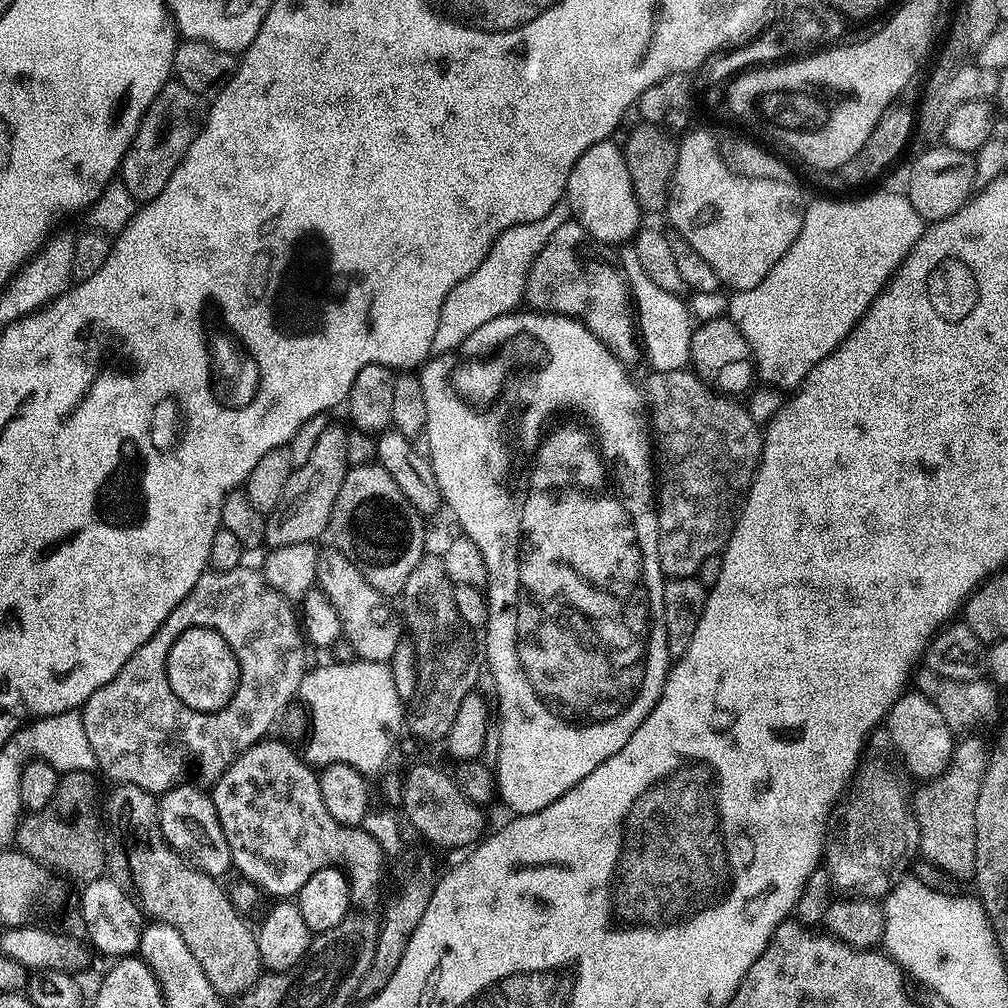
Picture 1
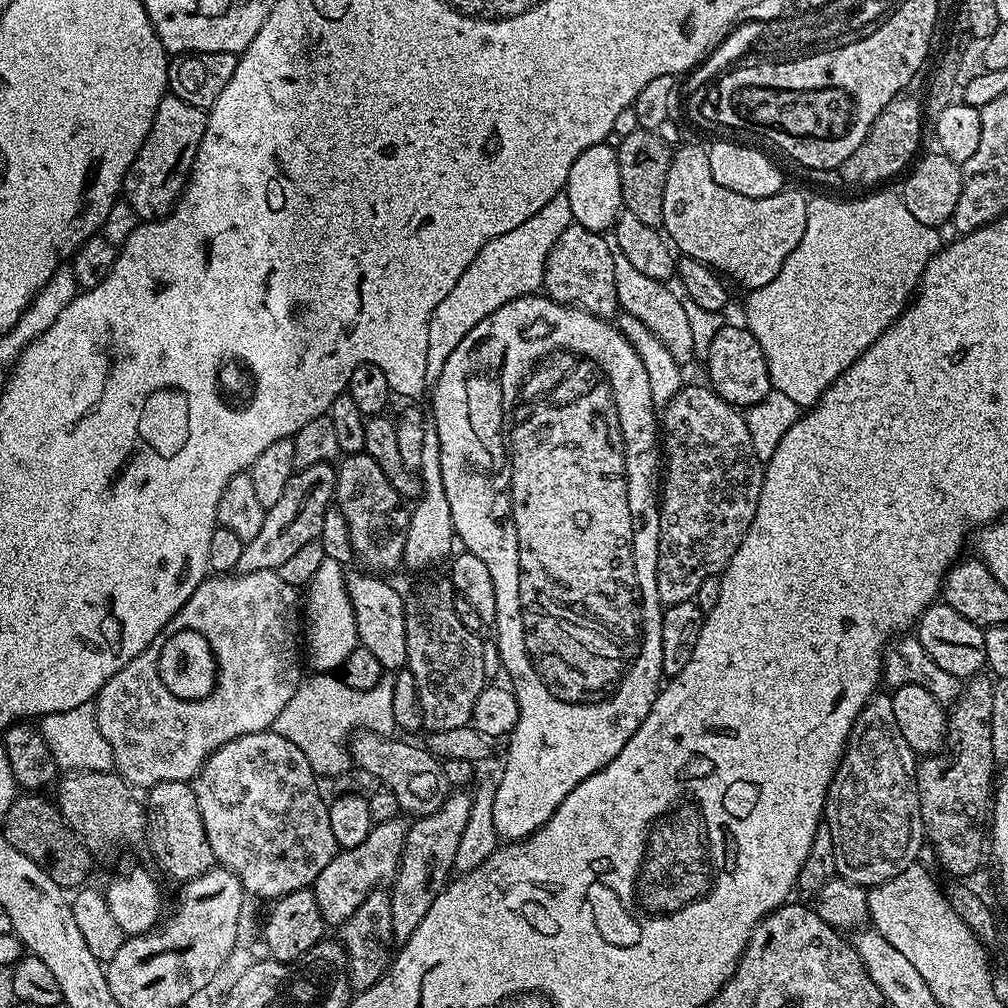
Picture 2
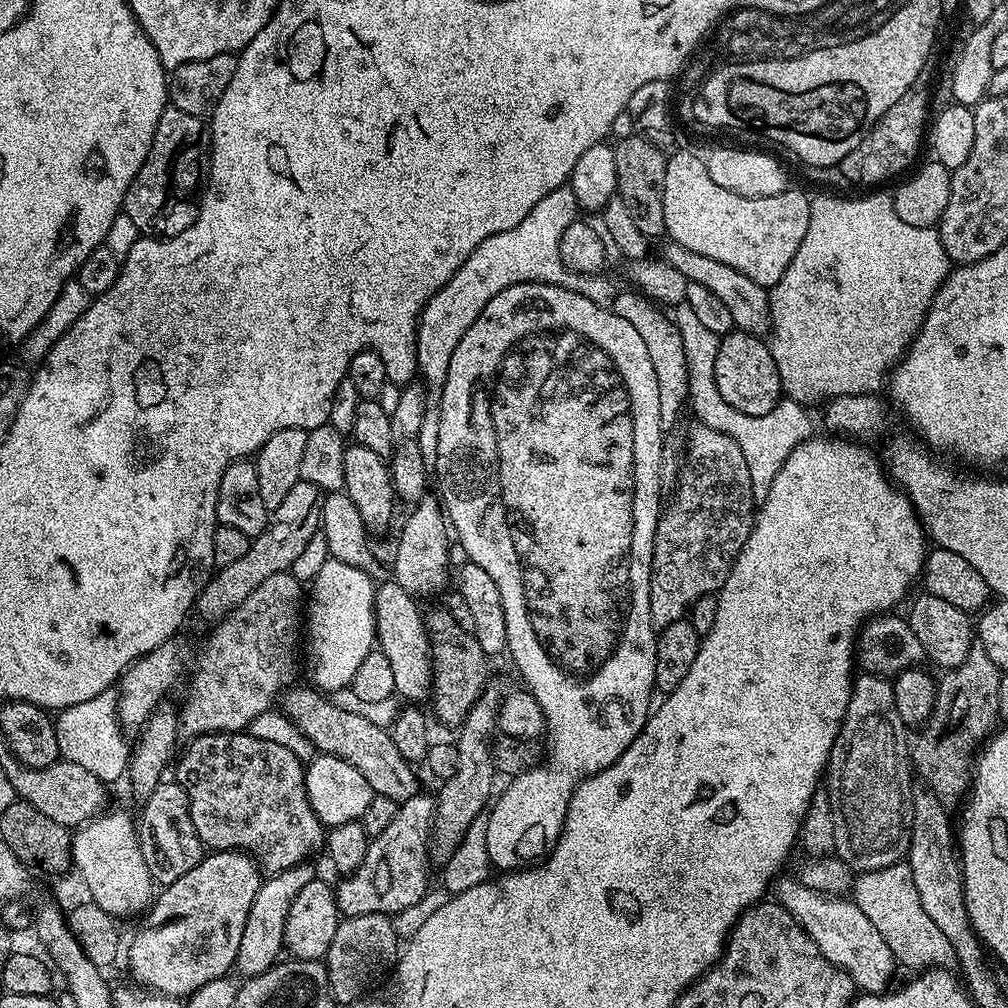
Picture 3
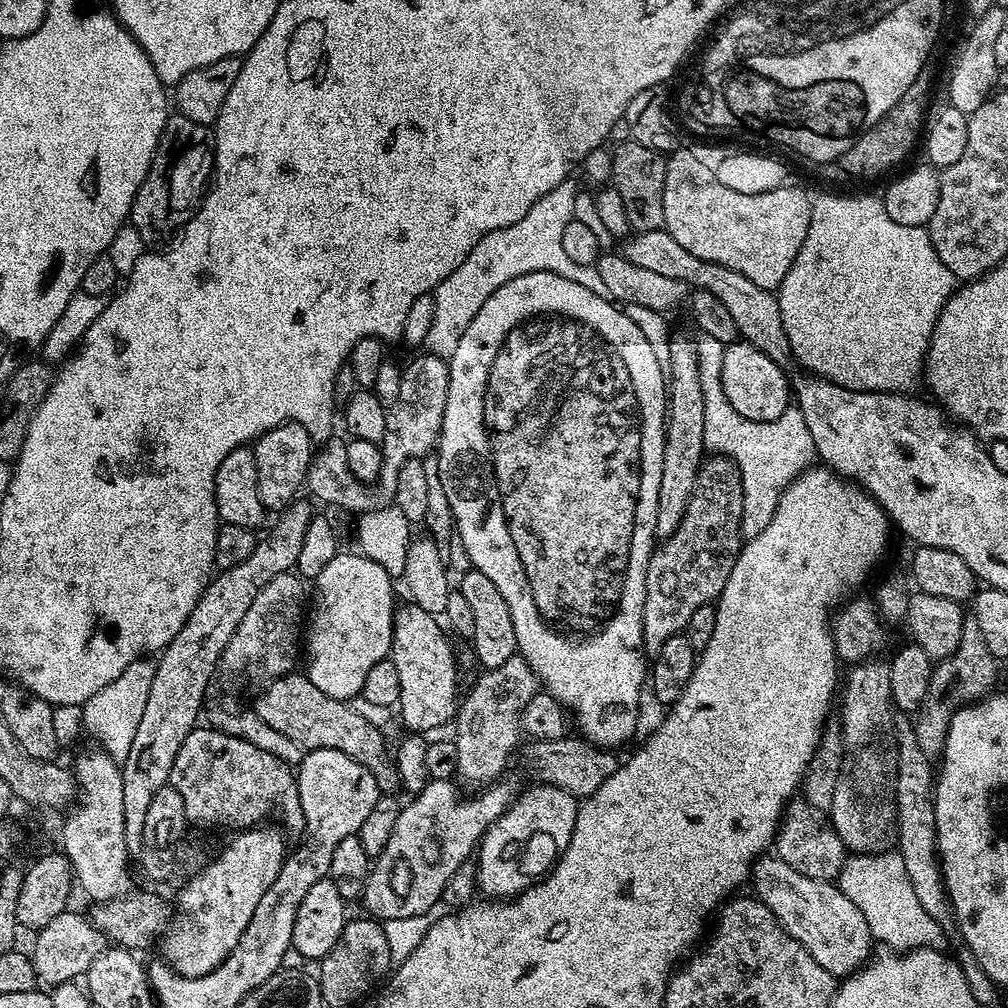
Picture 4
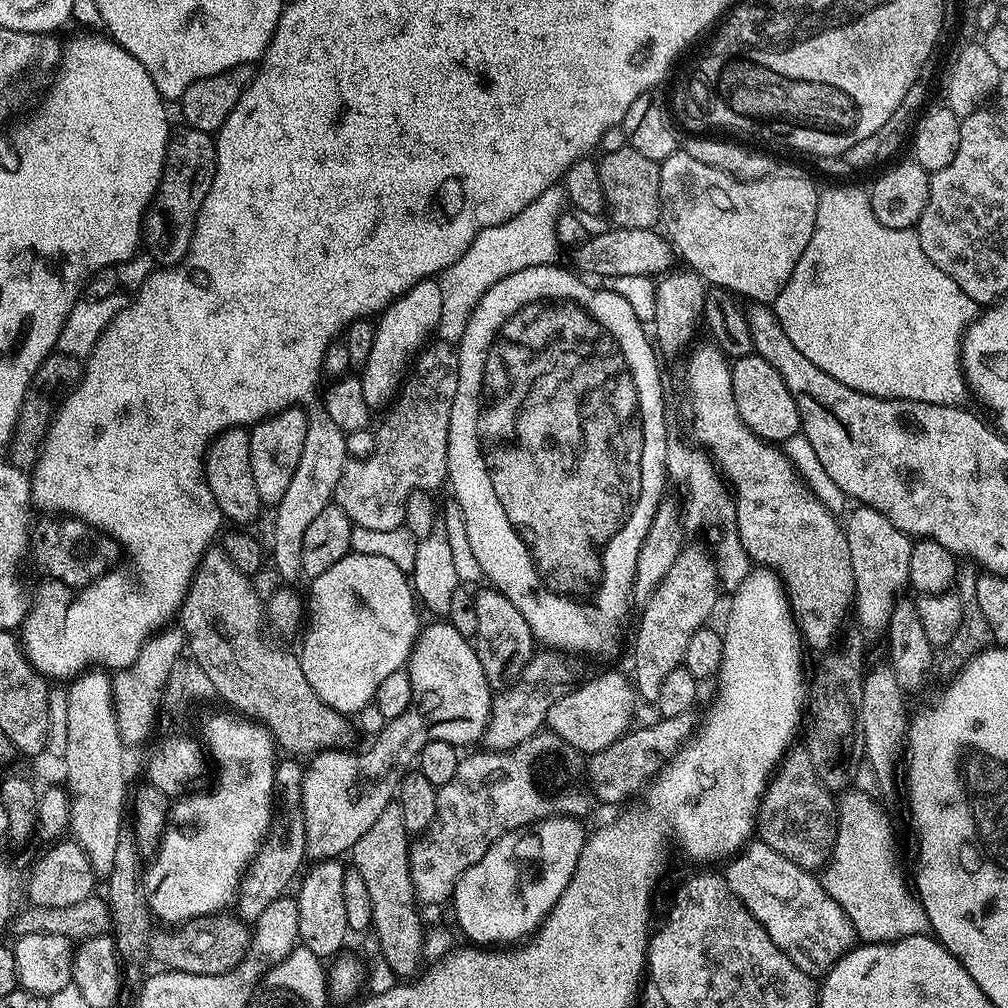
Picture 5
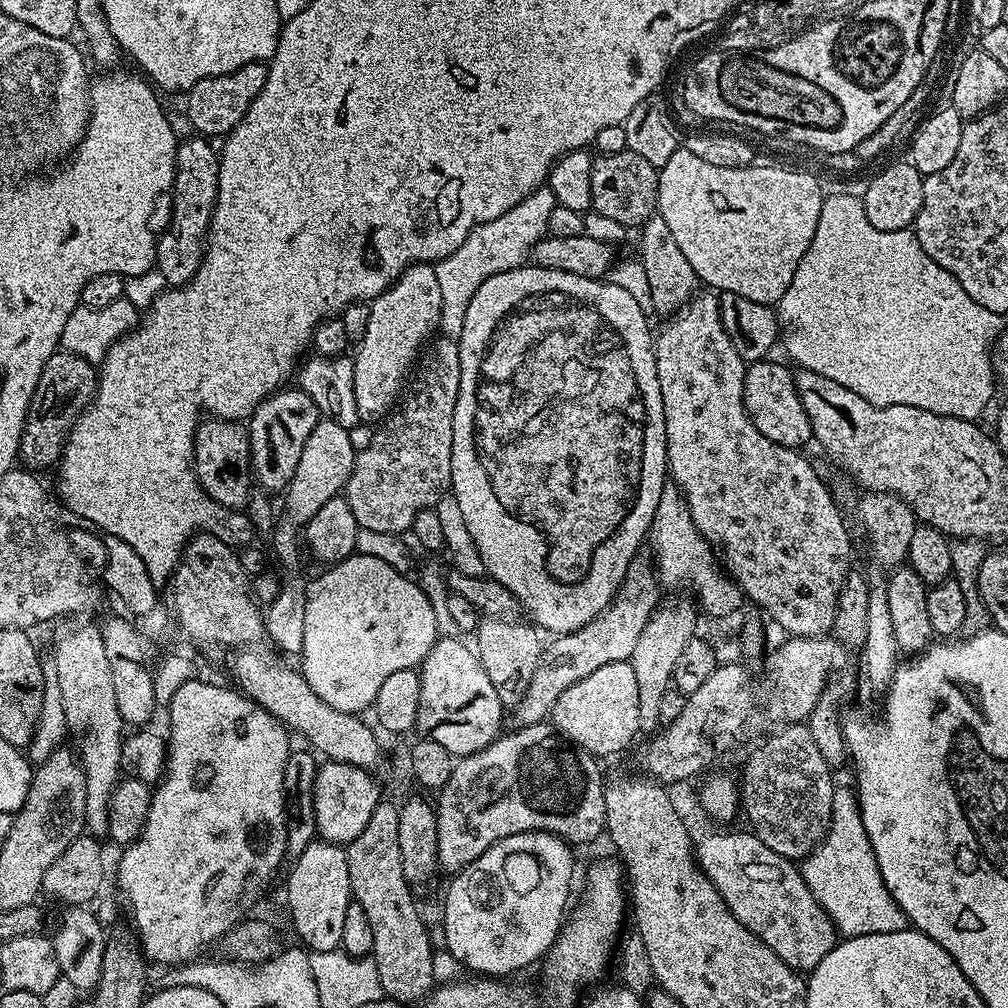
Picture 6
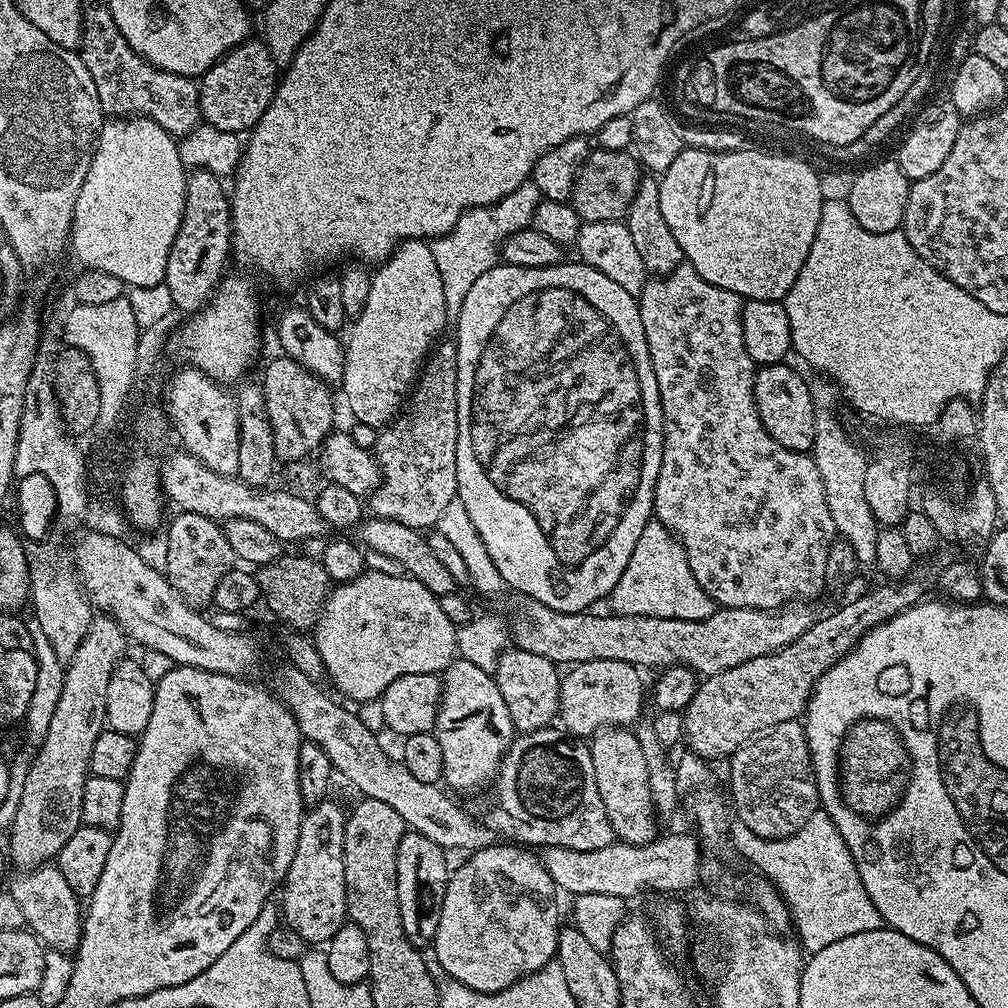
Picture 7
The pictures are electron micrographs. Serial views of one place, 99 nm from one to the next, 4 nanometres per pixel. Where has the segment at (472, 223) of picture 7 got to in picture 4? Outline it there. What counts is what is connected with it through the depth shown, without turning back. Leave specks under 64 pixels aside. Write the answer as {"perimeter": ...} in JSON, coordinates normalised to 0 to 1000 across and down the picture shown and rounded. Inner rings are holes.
{"perimeter":[[[570,178],[559,179],[546,192],[538,192],[522,213],[510,224],[502,224],[498,228],[490,228],[482,232],[462,252],[462,260],[450,268],[428,291],[431,300],[431,319],[427,319],[427,327],[423,331],[420,344],[424,352],[434,353],[439,357],[447,357],[450,347],[454,347],[454,339],[458,331],[470,319],[474,308],[494,284],[502,284],[510,276],[518,276],[518,272],[545,270],[558,276],[565,276],[565,280],[573,280],[573,284],[581,284],[581,288],[589,288],[589,292],[605,295],[604,286],[597,280],[590,262],[574,262],[567,259],[558,245],[558,232],[569,214],[569,198],[573,189]]]}

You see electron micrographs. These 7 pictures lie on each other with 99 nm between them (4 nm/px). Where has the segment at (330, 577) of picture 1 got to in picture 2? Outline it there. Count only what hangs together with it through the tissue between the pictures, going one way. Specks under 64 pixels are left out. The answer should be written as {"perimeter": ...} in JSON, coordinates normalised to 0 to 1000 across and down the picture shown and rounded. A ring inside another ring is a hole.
{"perimeter":[[[346,566],[343,571],[345,592],[351,605],[353,634],[356,642],[367,645],[367,649],[371,649],[371,653],[375,653],[375,657],[382,665],[400,664],[404,660],[402,592],[399,587],[388,583],[381,576],[384,574],[373,569],[357,567]]]}

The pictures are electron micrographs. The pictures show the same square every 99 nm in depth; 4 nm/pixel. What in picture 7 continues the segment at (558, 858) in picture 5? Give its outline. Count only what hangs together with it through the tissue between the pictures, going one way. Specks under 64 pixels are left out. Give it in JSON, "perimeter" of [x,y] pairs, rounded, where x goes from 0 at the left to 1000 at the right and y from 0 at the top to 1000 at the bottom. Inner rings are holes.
{"perimeter":[[[490,835],[484,841],[475,841],[474,844],[467,846],[461,852],[464,854],[453,865],[451,862],[445,868],[444,878],[442,879],[442,891],[438,895],[438,907],[435,911],[431,934],[435,944],[435,951],[438,954],[443,971],[458,974],[458,978],[466,978],[466,982],[471,984],[497,984],[506,979],[510,974],[517,972],[519,968],[525,968],[527,964],[532,964],[538,958],[542,958],[542,954],[550,951],[552,946],[552,929],[556,926],[558,914],[552,910],[551,895],[544,890],[547,885],[550,885],[550,878],[546,867],[540,862],[537,850],[533,846],[531,849],[528,845],[531,844],[525,843],[523,840],[511,835]]]}

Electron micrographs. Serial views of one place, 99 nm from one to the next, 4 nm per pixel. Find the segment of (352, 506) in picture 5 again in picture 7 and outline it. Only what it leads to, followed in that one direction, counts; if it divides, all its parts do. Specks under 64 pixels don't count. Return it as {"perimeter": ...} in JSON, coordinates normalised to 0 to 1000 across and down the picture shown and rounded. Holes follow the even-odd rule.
{"perimeter":[[[437,339],[426,348],[418,364],[415,380],[412,382],[399,411],[394,412],[373,434],[371,455],[377,461],[377,480],[364,493],[364,507],[375,514],[399,518],[399,522],[418,526],[432,525],[438,514],[438,506],[442,506],[442,502],[446,502],[446,498],[453,495],[453,435],[454,347],[451,340],[439,341]]]}

